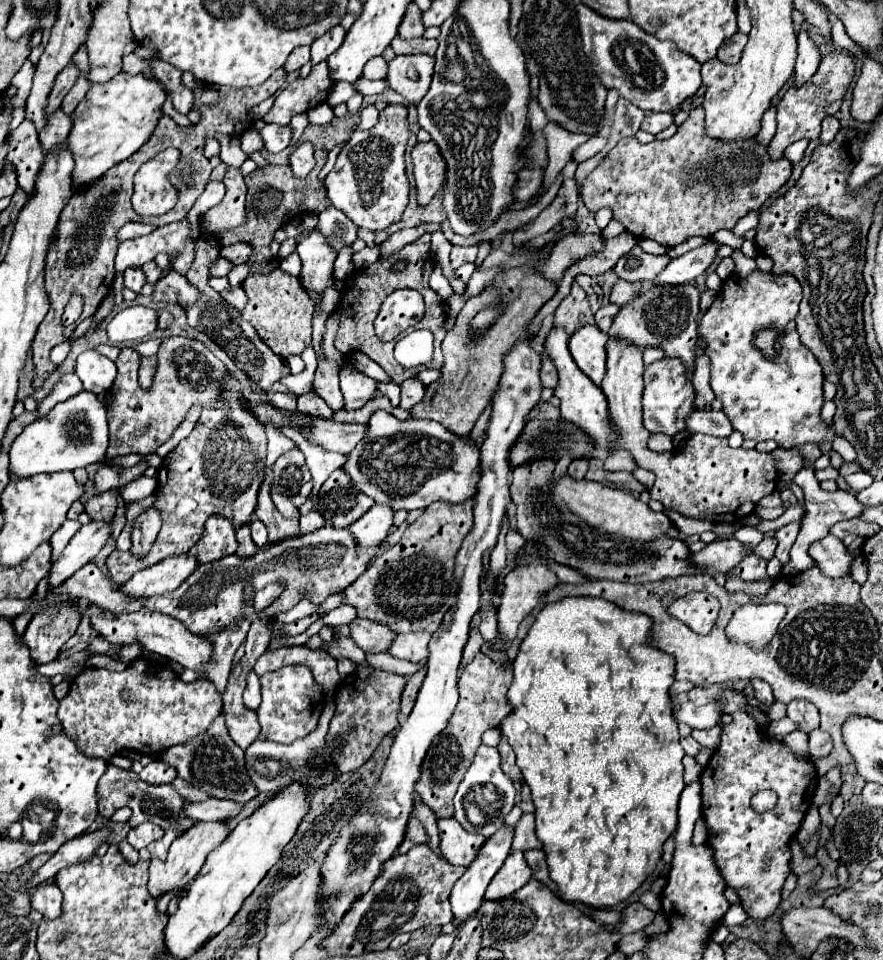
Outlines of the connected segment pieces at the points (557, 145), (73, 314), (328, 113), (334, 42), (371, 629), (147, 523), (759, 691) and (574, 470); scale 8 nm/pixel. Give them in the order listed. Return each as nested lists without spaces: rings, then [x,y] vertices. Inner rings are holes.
[[[547,123],[545,127],[545,137],[547,137],[547,147],[549,147],[549,165],[545,171],[545,189],[549,189],[549,185],[555,181],[557,173],[565,167],[565,163],[569,161],[571,151],[585,143],[589,139],[589,135],[571,135],[571,137],[563,137],[561,127]]]
[[[77,293],[71,295],[67,307],[65,307],[65,313],[63,313],[63,325],[71,325],[77,321],[77,317],[81,315],[81,307],[83,307],[83,297]]]
[[[321,103],[313,109],[309,109],[307,119],[309,119],[311,125],[327,125],[327,121],[333,119],[333,109],[327,103]]]
[[[341,25],[333,27],[331,31],[321,35],[319,39],[315,39],[311,45],[311,63],[317,65],[319,61],[327,59],[331,53],[335,53],[335,49],[341,47],[343,39],[345,39],[345,29]]]
[[[355,619],[351,623],[351,637],[365,653],[387,653],[389,645],[393,643],[393,637],[397,635],[381,623]]]
[[[155,505],[145,509],[137,519],[133,519],[131,531],[131,553],[137,557],[145,557],[161,531],[161,515],[157,513]]]
[[[753,679],[753,681],[751,681],[751,685],[753,685],[755,699],[763,703],[761,711],[767,711],[767,707],[775,701],[775,699],[773,699],[773,695],[771,695],[771,687],[769,687],[765,681],[759,681],[759,679]]]
[[[579,459],[579,461],[571,461],[571,465],[569,465],[569,477],[573,477],[573,479],[577,479],[577,481],[581,481],[583,477],[585,477],[585,473],[587,473],[587,459]]]

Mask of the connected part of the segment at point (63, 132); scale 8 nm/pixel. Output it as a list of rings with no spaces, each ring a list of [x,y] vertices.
[[[57,109],[49,117],[49,123],[39,131],[41,149],[45,149],[45,153],[51,153],[53,145],[63,145],[71,131],[71,125],[73,125],[73,119],[69,115],[65,115],[61,109]]]

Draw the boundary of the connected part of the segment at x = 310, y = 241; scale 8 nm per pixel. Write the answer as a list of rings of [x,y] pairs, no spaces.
[[[315,227],[309,231],[305,239],[297,243],[297,253],[303,261],[303,271],[301,271],[303,287],[313,289],[315,293],[323,293],[333,273],[337,251],[327,243],[327,239]]]

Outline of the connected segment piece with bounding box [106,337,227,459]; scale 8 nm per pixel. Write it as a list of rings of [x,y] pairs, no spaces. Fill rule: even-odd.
[[[169,337],[161,343],[157,355],[159,367],[153,379],[153,387],[149,391],[143,391],[137,383],[141,355],[137,355],[135,349],[125,347],[115,359],[117,379],[113,383],[113,409],[109,409],[109,446],[106,459],[129,453],[155,453],[155,449],[169,439],[169,435],[175,431],[175,427],[183,421],[183,417],[195,403],[215,405],[215,401],[219,401],[221,397],[219,385],[227,367],[201,341]]]

